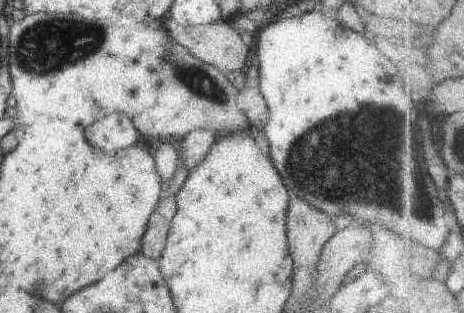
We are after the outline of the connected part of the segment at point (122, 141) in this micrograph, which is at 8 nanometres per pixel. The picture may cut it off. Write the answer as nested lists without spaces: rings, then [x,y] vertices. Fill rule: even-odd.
[[[114,113],[98,119],[86,129],[86,139],[92,143],[94,149],[102,149],[102,151],[126,149],[136,144],[140,135],[130,117],[114,115]]]

